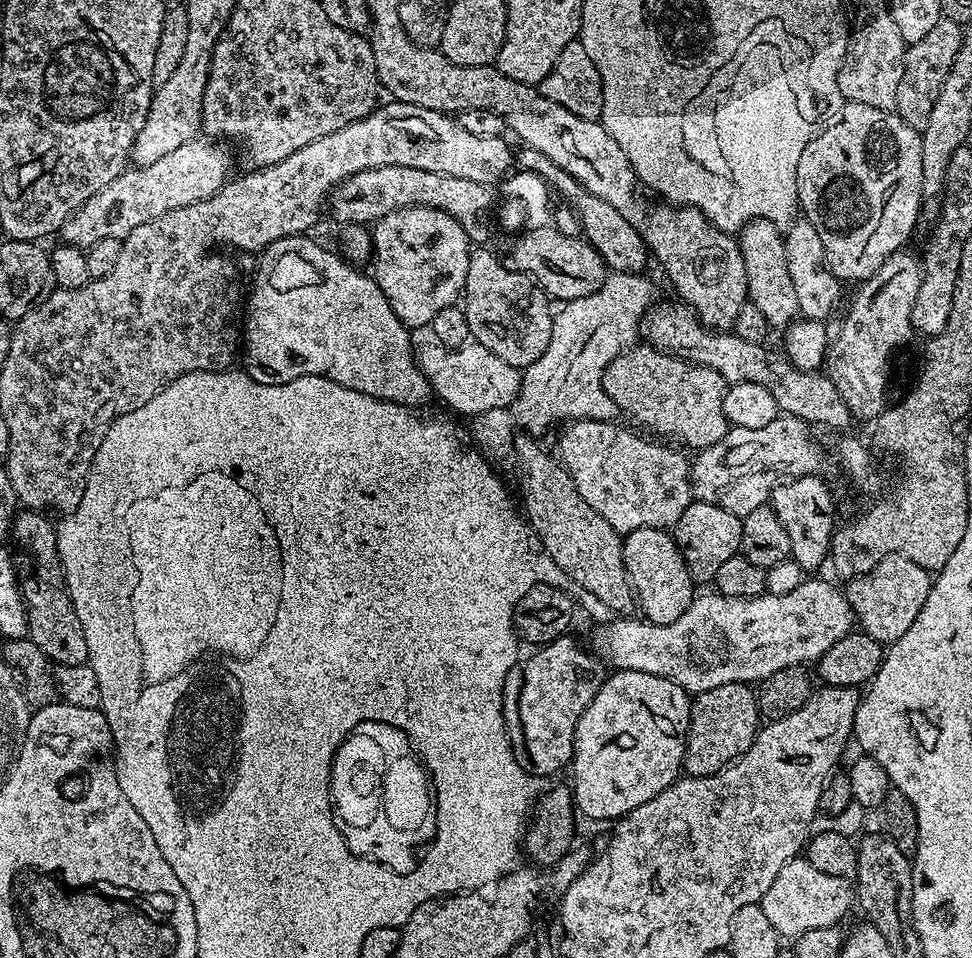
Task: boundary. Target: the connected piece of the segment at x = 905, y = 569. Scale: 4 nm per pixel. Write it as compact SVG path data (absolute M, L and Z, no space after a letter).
M887 556L874 566L874 570L847 581L843 593L852 607L859 631L870 634L870 638L887 646L914 626L914 618L918 618L922 606L926 606L926 594L930 594L932 582L933 577L925 568L918 566L918 562L910 562L910 558L901 556Z

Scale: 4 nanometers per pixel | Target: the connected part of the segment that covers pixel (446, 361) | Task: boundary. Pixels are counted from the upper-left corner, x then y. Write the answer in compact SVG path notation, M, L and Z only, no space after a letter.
M428 342L424 349L419 349L418 363L428 380L428 387L436 392L456 412L465 418L482 414L486 410L507 408L514 403L520 392L521 369L502 362L498 354L490 354L486 346L475 342L463 344L461 348L444 348L435 342Z

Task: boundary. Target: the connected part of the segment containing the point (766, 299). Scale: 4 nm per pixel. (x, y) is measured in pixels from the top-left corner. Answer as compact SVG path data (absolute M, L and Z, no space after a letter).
M751 220L738 233L742 262L746 262L748 298L762 310L769 329L787 329L800 316L798 298L794 295L794 282L790 282L790 270L786 270L786 250L778 226L769 220Z

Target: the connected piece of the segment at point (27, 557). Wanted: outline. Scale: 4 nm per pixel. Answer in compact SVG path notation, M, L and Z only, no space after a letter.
M20 510L10 525L11 539L16 539L20 595L24 598L24 613L28 616L27 639L32 640L53 665L78 666L88 663L86 634L82 634L82 622L78 622L78 614L64 586L64 571L56 549L56 529L53 521L48 520L51 519L43 512Z

